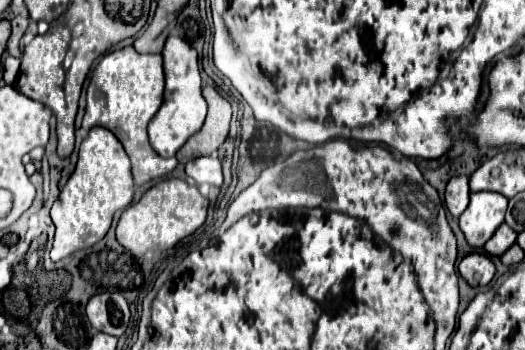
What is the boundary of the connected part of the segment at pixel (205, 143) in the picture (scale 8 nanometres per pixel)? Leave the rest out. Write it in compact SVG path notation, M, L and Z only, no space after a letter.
M206 86L202 94L208 102L208 116L206 116L204 126L176 152L176 158L180 164L186 164L190 158L216 152L228 136L228 126L230 126L230 116L232 116L230 102L222 98L212 86Z

